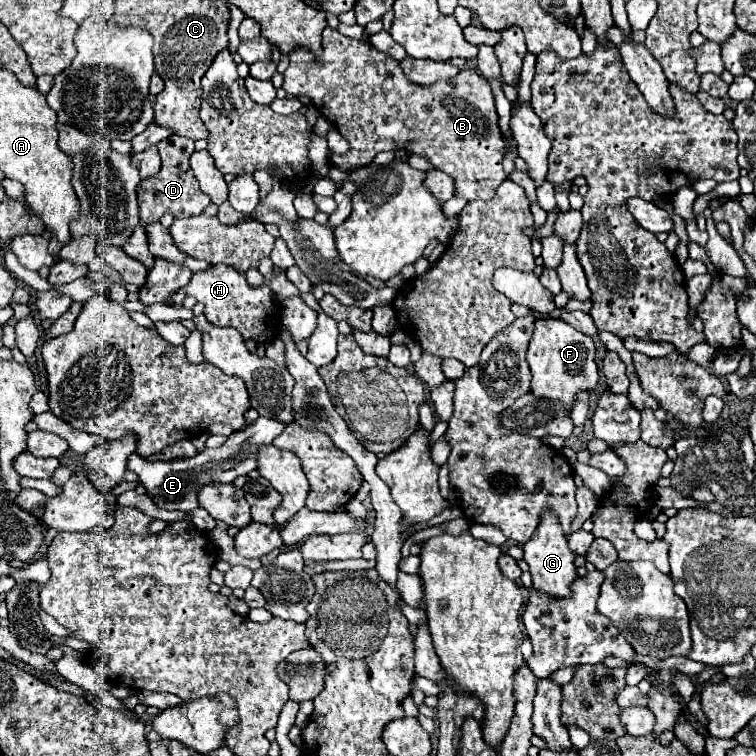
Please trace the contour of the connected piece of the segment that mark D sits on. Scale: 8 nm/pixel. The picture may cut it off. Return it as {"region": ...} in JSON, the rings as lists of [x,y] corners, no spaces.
{"region":[[[169,136],[163,142],[157,144],[159,156],[161,156],[161,172],[149,180],[141,182],[139,190],[139,214],[143,222],[157,222],[165,212],[171,212],[175,218],[191,218],[199,216],[209,204],[209,196],[201,192],[199,182],[189,168],[191,152],[195,152],[195,144],[189,138],[181,136]]]}

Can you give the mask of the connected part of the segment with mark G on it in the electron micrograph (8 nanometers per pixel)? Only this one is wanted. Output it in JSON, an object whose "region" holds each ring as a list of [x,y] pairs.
{"region":[[[543,512],[543,518],[539,518],[539,528],[535,530],[535,536],[523,546],[525,562],[529,564],[531,576],[533,576],[533,588],[547,592],[555,598],[565,598],[571,594],[569,586],[577,578],[577,568],[573,564],[575,554],[567,546],[565,532],[559,524],[559,516],[555,512]]]}

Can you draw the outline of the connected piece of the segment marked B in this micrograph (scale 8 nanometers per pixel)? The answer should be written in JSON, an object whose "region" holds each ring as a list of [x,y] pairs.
{"region":[[[329,26],[323,30],[323,54],[319,60],[303,46],[293,48],[289,60],[289,68],[283,72],[283,90],[293,96],[309,96],[321,116],[333,122],[335,128],[339,126],[339,134],[349,142],[347,154],[335,154],[329,150],[327,158],[331,166],[339,170],[351,170],[369,164],[371,158],[375,158],[379,152],[403,148],[409,154],[427,156],[437,170],[453,176],[457,188],[455,196],[465,198],[469,202],[493,198],[499,184],[503,184],[503,180],[507,178],[501,164],[505,156],[505,142],[499,130],[499,116],[495,110],[493,92],[487,78],[479,76],[475,70],[461,70],[455,78],[439,80],[437,84],[423,88],[419,84],[411,84],[407,76],[403,76],[399,62],[393,56],[379,52],[369,42],[367,34],[361,40],[351,40]]]}

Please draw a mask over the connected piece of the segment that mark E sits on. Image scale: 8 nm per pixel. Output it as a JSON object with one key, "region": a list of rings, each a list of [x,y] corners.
{"region":[[[259,418],[245,430],[233,432],[221,448],[207,448],[193,458],[169,460],[169,462],[147,462],[143,456],[133,454],[127,462],[127,470],[139,476],[139,482],[147,488],[151,500],[165,510],[191,512],[199,506],[197,492],[211,482],[233,482],[237,476],[245,476],[257,468],[257,450],[261,444],[271,444],[275,436],[283,432],[283,424],[273,418]]]}

